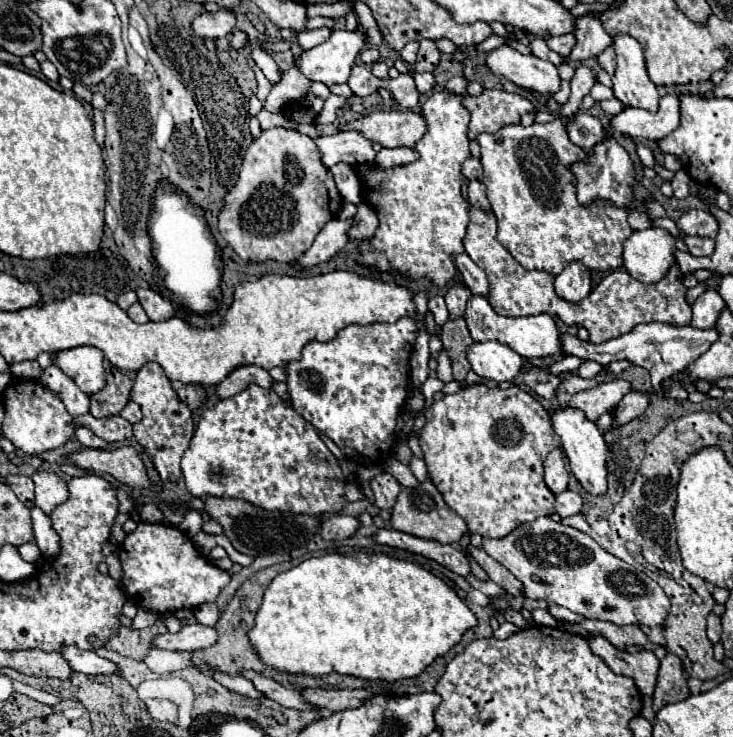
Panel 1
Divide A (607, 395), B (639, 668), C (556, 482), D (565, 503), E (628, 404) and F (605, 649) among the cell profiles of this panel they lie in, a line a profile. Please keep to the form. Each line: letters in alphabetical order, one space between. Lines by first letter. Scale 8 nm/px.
A
B F
C
D
E

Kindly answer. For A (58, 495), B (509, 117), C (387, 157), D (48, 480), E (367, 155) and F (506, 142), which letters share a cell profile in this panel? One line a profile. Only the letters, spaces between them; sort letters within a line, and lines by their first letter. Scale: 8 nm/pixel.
A D
B
C
E
F

